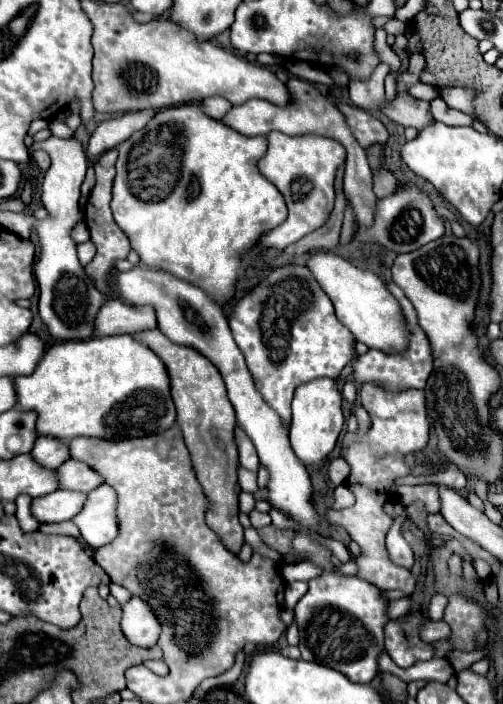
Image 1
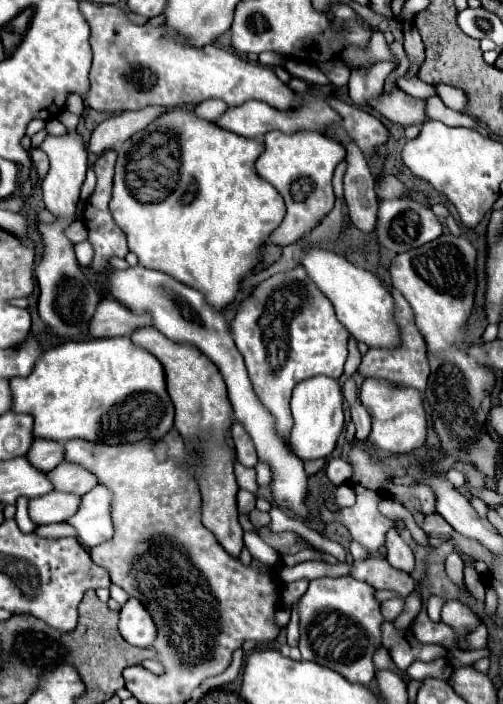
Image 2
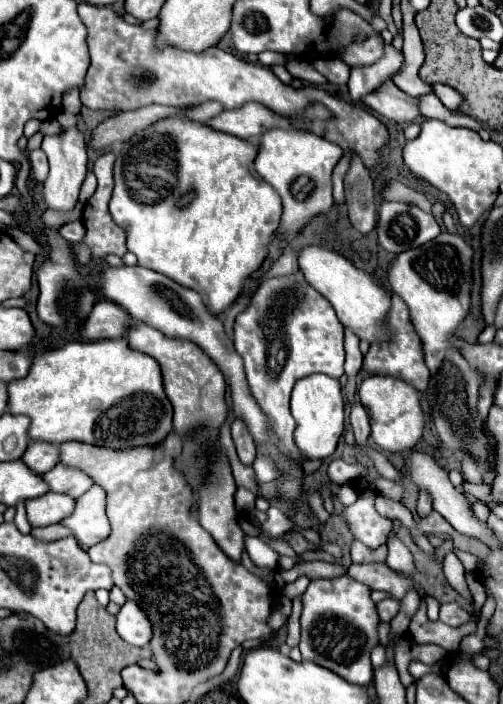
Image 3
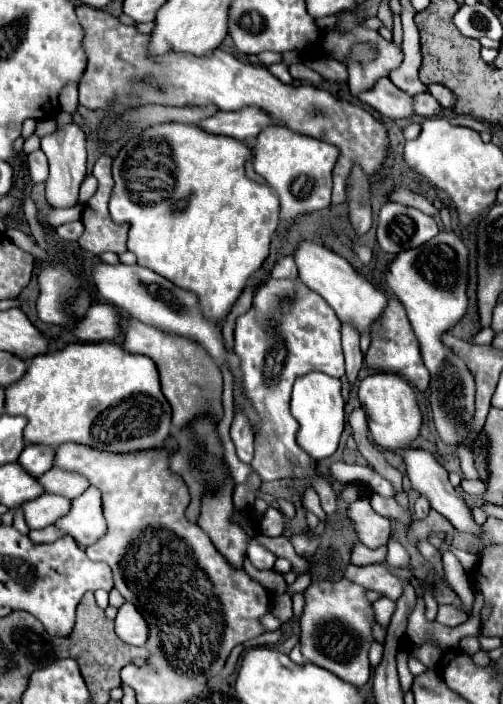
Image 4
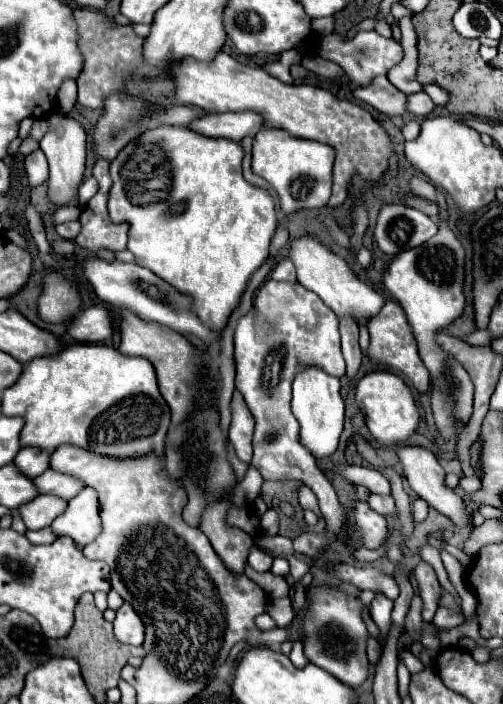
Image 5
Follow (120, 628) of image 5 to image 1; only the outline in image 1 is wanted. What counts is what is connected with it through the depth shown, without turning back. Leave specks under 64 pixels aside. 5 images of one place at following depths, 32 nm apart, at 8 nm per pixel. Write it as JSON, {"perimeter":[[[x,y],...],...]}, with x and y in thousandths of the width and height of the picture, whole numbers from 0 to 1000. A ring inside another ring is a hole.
{"perimeter":[[[266,847],[243,861],[239,892],[250,909],[278,920],[306,918],[318,903],[318,886],[310,886],[310,875],[302,875],[302,866],[294,858],[286,858],[286,852]]]}

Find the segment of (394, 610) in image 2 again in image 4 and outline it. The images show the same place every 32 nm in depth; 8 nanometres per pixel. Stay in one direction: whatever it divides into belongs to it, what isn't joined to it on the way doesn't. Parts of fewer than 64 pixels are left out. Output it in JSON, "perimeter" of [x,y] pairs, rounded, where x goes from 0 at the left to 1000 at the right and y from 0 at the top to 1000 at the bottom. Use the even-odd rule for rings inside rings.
{"perimeter":[[[755,847],[755,849],[740,858],[740,864],[744,864],[744,878],[748,878],[748,884],[751,884],[759,892],[771,892],[775,875],[779,875],[787,858],[783,858],[775,849]]]}

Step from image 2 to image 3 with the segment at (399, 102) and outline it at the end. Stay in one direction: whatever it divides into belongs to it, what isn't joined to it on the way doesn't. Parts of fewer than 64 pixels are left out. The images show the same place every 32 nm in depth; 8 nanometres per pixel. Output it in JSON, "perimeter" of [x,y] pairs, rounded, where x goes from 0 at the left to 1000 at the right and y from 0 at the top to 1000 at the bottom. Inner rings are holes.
{"perimeter":[[[775,111],[763,114],[748,131],[736,131],[720,139],[740,156],[783,173],[823,173],[835,170],[835,159],[823,151],[823,139],[799,131]]]}

